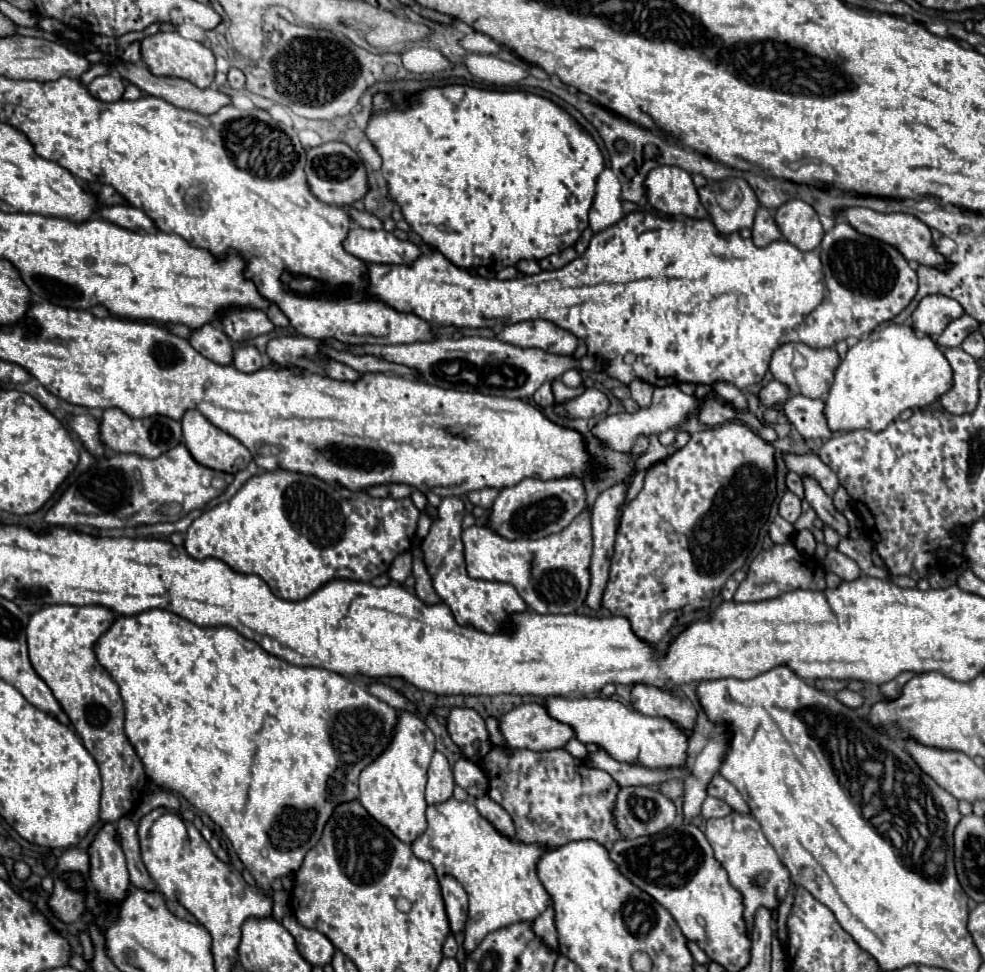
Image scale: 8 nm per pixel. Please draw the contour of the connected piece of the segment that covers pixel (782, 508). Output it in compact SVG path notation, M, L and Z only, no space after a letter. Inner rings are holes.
M785 491L783 497L781 497L781 501L779 501L779 509L777 511L779 511L779 515L783 519L787 519L789 523L793 523L801 515L801 499L795 493Z

